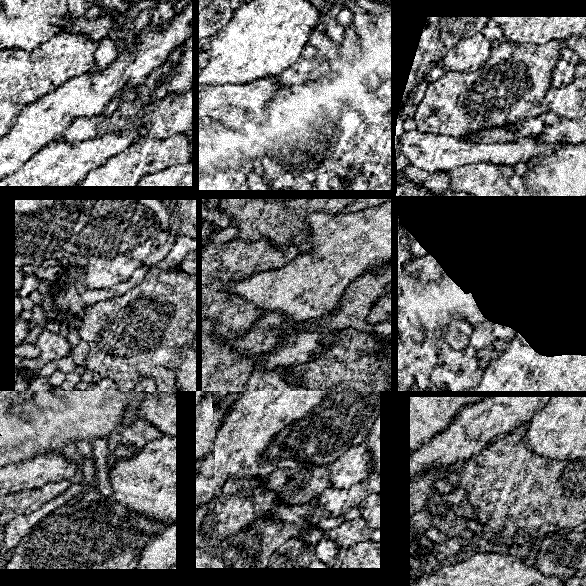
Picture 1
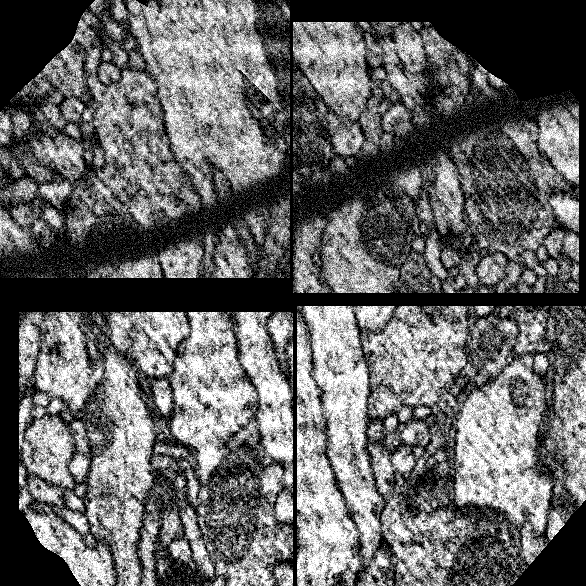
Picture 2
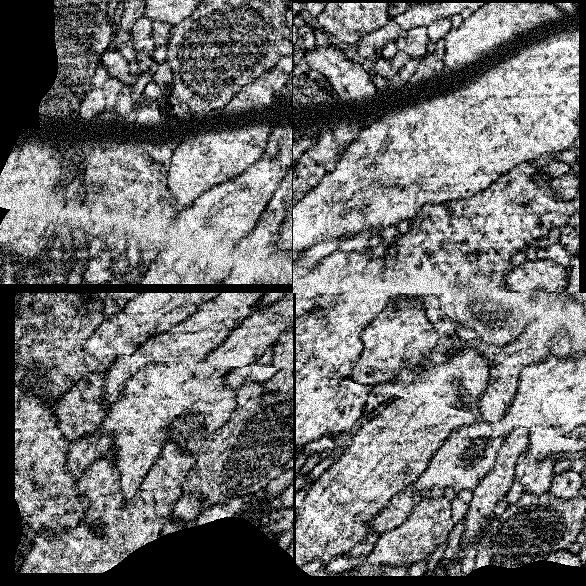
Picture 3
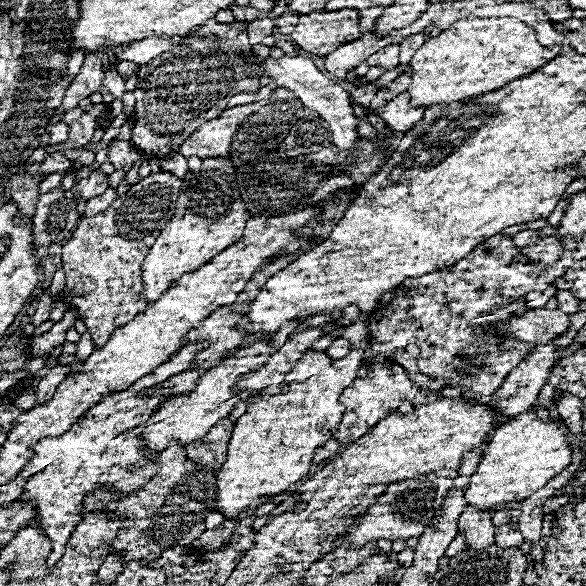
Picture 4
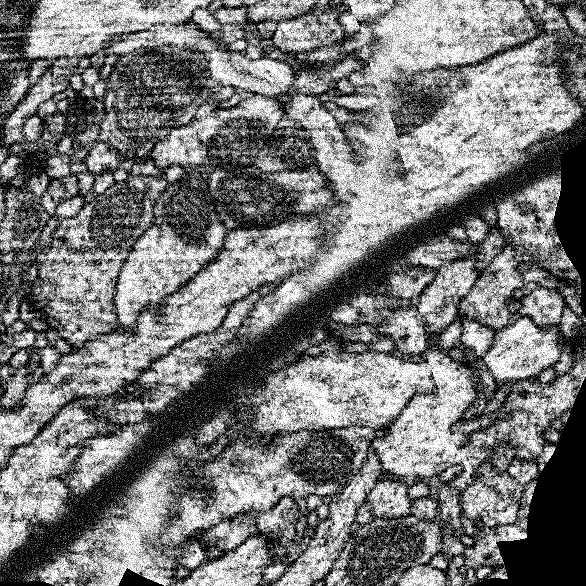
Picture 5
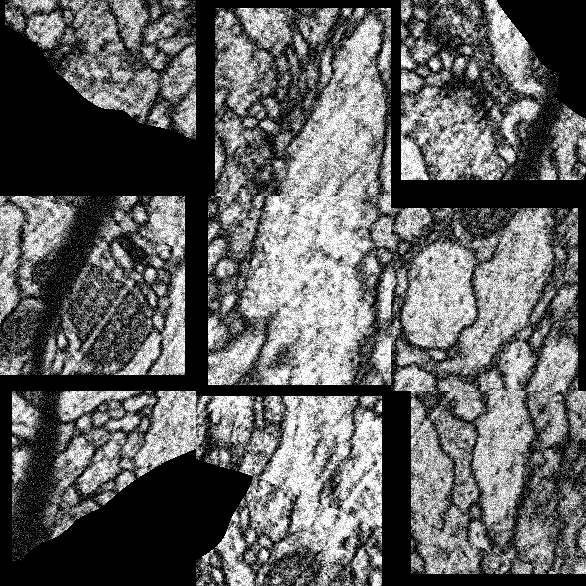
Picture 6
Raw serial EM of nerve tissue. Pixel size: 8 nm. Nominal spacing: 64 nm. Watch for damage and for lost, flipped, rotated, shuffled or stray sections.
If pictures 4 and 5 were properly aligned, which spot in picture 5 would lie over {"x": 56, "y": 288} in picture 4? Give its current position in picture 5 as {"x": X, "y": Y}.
{"x": 28, "y": 288}

